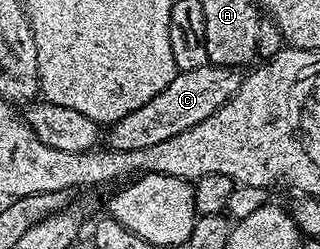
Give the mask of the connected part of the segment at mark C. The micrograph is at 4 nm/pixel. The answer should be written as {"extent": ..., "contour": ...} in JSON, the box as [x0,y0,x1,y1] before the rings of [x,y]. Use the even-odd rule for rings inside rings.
{"extent":[110,65,244,151],"contour":[[[208,65],[201,69],[192,71],[181,71],[175,74],[173,81],[153,97],[153,101],[147,101],[141,109],[135,109],[129,113],[129,117],[121,117],[121,121],[110,124],[112,151],[132,151],[133,149],[145,149],[149,145],[157,145],[161,141],[169,141],[169,137],[177,137],[177,133],[185,133],[185,129],[193,129],[193,125],[198,125],[200,121],[205,121],[205,117],[213,117],[221,105],[225,105],[237,93],[237,89],[243,84],[244,72],[233,67],[216,67]]]}

